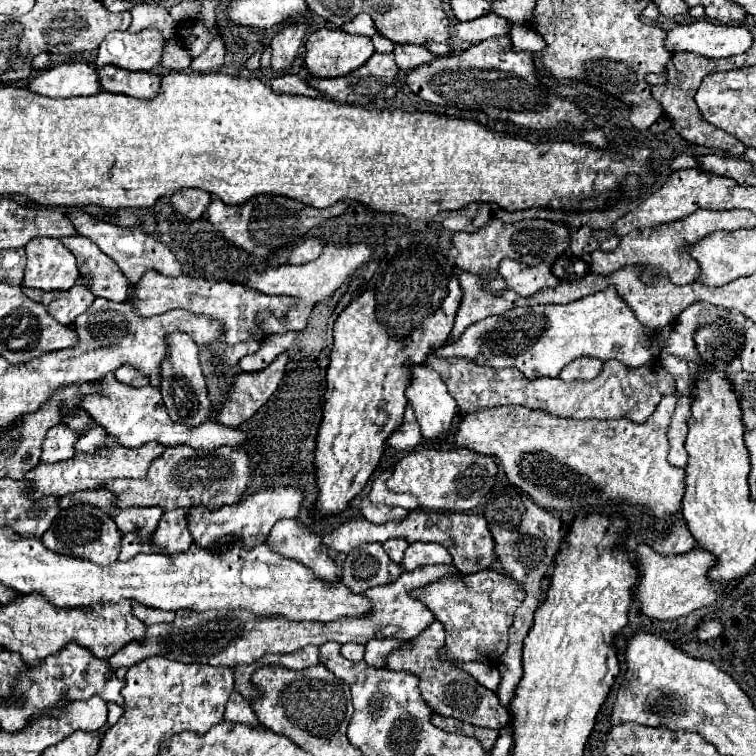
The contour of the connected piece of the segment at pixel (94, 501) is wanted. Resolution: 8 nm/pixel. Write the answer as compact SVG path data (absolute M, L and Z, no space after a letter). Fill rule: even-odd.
M98 489L98 491L80 491L80 493L70 493L66 497L60 497L60 507L66 509L66 507L72 507L72 505L78 505L78 503L90 503L94 507L98 507L100 511L106 511L106 515L114 517L116 513L116 507L114 507L114 499L116 495L112 491L106 491L106 489Z

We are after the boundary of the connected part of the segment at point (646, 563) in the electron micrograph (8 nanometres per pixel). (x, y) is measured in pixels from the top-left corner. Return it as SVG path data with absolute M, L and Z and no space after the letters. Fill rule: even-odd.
M638 545L632 551L632 555L634 555L632 563L640 571L640 579L634 585L632 595L640 603L640 611L646 617L652 617L658 621L672 621L692 613L694 609L712 605L724 591L720 585L714 585L706 579L706 571L714 565L714 557L698 547L694 547L686 555L662 557L652 547Z

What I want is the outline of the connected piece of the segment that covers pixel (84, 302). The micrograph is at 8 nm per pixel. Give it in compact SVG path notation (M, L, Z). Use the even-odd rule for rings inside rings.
M74 285L74 287L70 287L68 291L38 291L38 289L28 289L28 287L22 287L22 291L30 297L30 299L34 299L34 301L38 301L38 303L42 303L44 307L46 307L46 311L58 321L58 323L62 323L62 325L66 325L66 327L70 327L70 325L74 325L74 321L76 321L76 317L78 315L82 315L82 313L86 313L86 309L94 303L94 295L86 289L86 287L82 287L82 285Z

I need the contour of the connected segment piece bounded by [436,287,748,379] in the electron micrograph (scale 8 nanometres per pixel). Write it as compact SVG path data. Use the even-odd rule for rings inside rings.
M608 287L606 291L600 291L600 293L594 293L594 295L588 295L588 297L582 297L574 303L568 303L568 305L534 305L534 307L516 307L516 309L510 309L506 311L504 315L492 315L492 317L486 317L484 321L478 321L474 323L472 327L468 327L462 337L454 343L448 343L448 345L442 345L440 349L436 349L436 355L442 355L442 357L466 357L466 359L472 359L476 363L486 363L490 367L496 367L496 369L502 369L502 367L516 367L520 369L526 379L536 379L536 377L556 377L562 367L566 363L570 363L572 359L576 357L582 357L582 355L590 355L590 357L598 357L602 361L608 361L608 359L618 359L622 363L626 363L628 367L640 367L644 363L650 363L654 359L658 359L658 355L662 351L670 351L670 355L674 357L680 357L680 359L686 359L688 363L698 363L698 367L706 367L704 359L700 357L698 349L694 347L694 335L700 327L704 325L714 325L718 321L724 321L724 325L720 325L720 335L726 337L726 335L734 335L732 339L722 339L720 347L714 351L714 361L730 361L734 351L740 347L738 345L738 337L744 335L746 331L746 323L748 319L742 315L742 313L732 313L728 309L722 309L722 307L714 307L710 303L692 303L690 307L686 307L672 323L668 323L666 327L662 327L662 331L650 331L648 327L642 327L642 323L638 323L634 311L630 311L630 307L626 307L626 303L622 303L622 299L618 299L618 291L614 291L614 287Z

